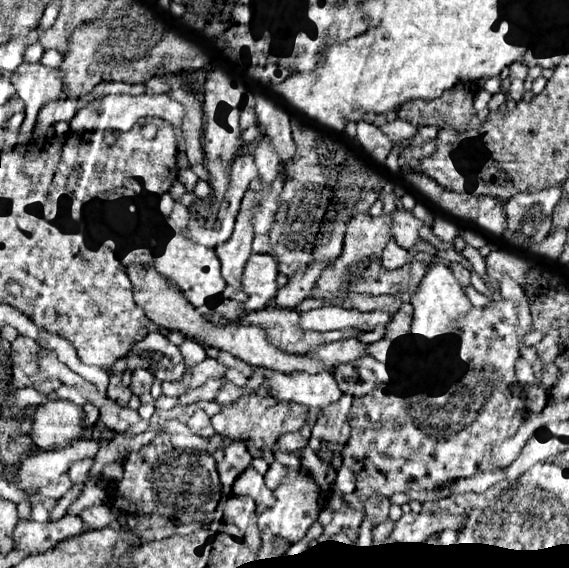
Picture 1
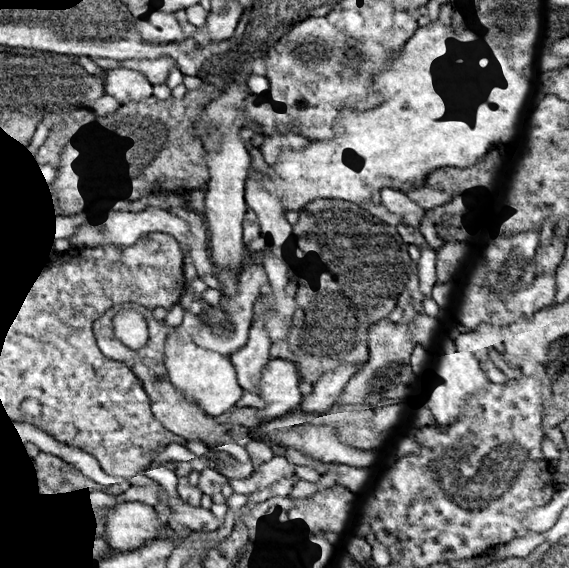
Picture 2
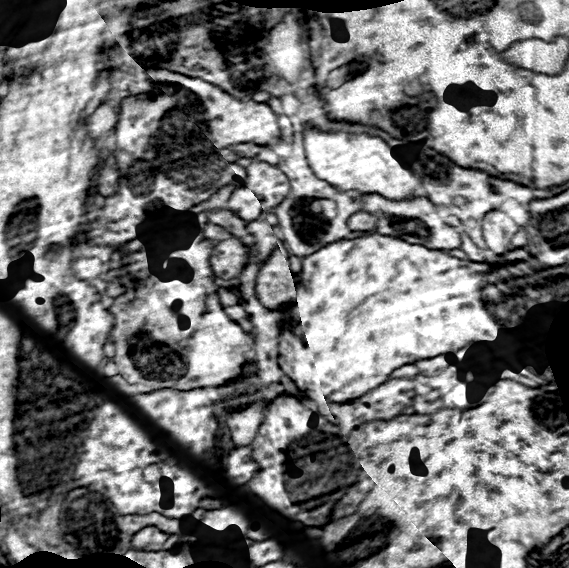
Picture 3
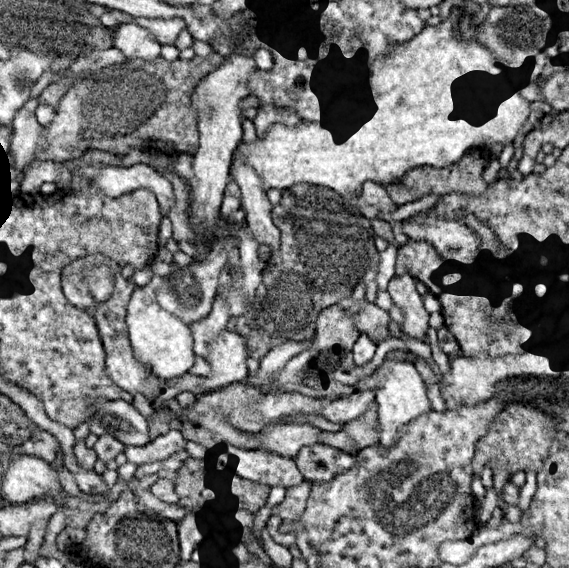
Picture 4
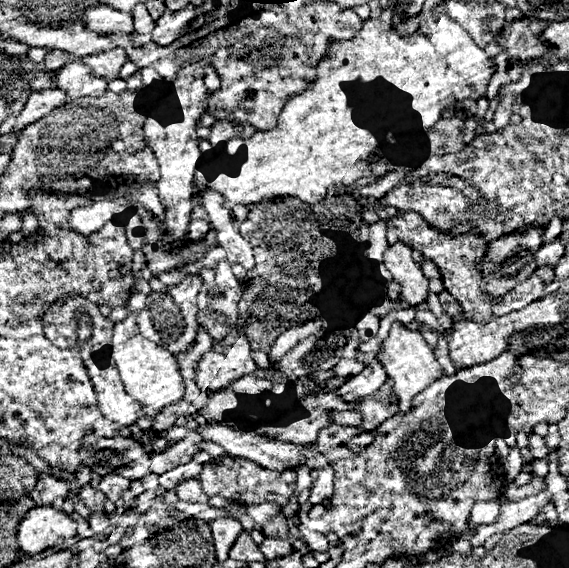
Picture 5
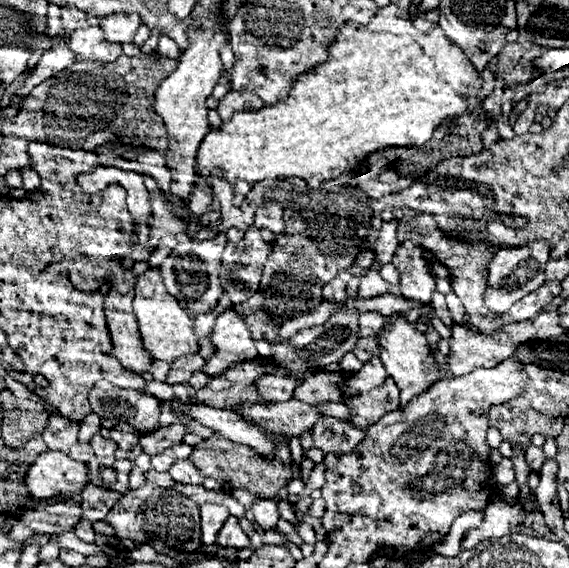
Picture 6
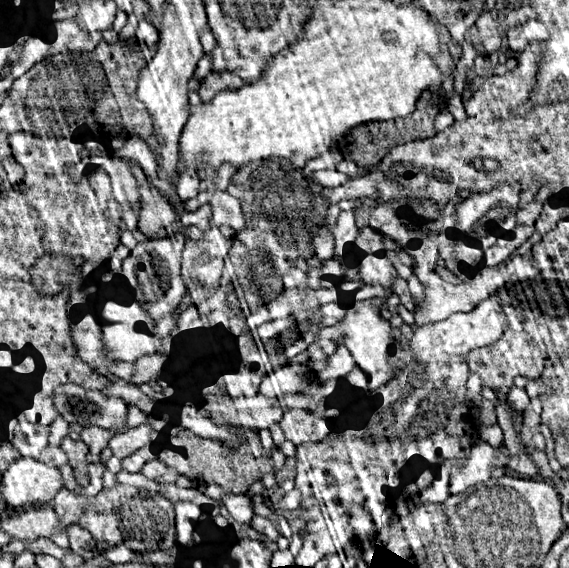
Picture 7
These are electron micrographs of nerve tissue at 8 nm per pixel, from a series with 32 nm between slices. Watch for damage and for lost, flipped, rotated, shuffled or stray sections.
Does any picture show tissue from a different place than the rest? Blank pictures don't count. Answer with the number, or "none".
3

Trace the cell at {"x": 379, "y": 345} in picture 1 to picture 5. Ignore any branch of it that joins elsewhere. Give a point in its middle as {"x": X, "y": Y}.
{"x": 355, "y": 419}

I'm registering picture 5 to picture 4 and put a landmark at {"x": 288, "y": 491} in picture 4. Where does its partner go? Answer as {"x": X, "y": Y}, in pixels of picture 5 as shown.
{"x": 314, "y": 476}

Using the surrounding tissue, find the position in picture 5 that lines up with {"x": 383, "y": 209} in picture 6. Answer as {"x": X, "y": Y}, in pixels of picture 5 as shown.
{"x": 368, "y": 213}

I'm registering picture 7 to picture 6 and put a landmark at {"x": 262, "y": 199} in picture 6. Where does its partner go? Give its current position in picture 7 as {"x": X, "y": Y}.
{"x": 248, "y": 179}

